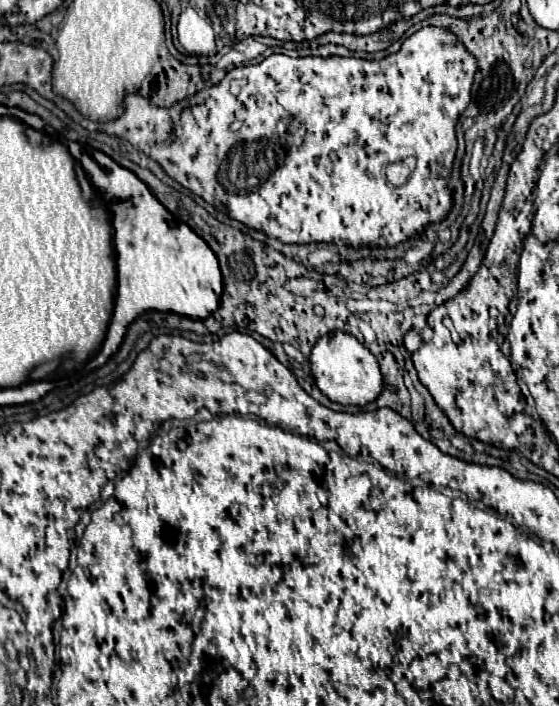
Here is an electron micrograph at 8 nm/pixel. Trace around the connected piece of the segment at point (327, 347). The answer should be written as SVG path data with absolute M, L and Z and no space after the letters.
M329 332L317 340L311 352L311 370L319 390L333 402L365 406L373 402L383 390L383 376L379 370L377 358L369 352L365 344L361 344L355 336L347 332Z

